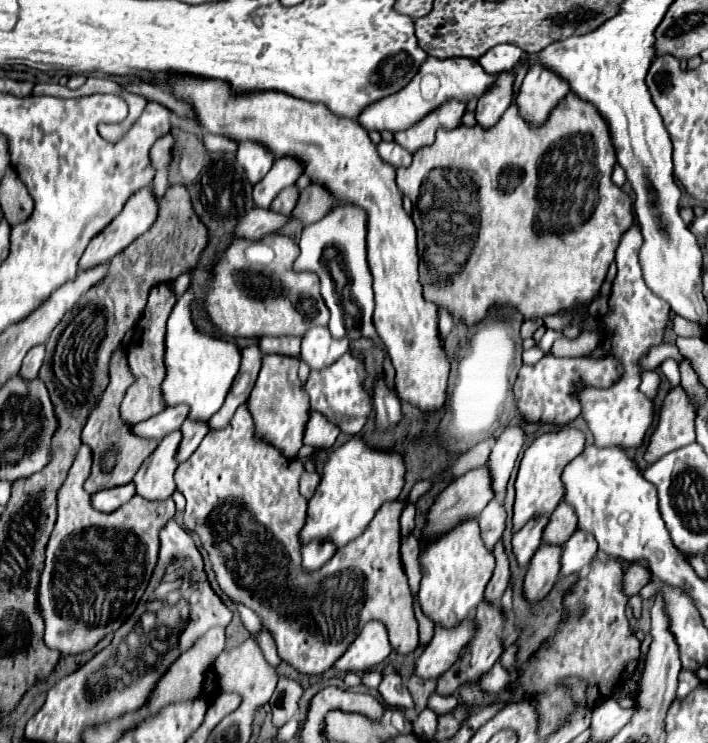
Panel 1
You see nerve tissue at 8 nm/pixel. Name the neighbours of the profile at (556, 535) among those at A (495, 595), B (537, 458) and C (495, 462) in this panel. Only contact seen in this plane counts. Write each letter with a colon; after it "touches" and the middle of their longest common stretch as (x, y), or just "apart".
A: apart
B: touches (556, 506)
C: apart

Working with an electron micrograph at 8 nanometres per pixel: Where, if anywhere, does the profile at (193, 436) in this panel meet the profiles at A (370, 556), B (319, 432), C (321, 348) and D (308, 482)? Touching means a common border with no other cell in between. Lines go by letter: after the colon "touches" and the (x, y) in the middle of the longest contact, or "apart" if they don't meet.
A: touches (195, 449)
B: apart
C: apart
D: apart

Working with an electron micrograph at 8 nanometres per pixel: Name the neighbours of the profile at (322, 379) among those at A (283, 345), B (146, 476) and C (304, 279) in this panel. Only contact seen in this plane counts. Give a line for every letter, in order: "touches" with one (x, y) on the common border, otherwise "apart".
A: apart
B: apart
C: apart

